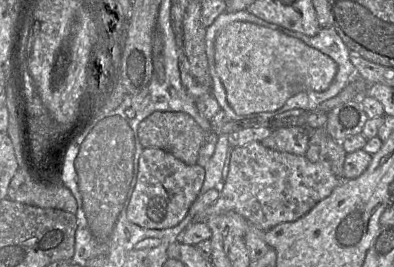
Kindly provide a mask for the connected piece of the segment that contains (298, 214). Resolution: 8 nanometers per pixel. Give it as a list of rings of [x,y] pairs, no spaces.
[[[251,142],[244,146],[233,147],[228,175],[222,182],[219,198],[197,213],[191,223],[206,223],[209,218],[216,215],[235,212],[266,232],[278,224],[296,221],[307,214],[319,201],[330,195],[339,183],[340,179],[332,172],[327,159],[310,162],[303,155],[279,152],[266,148],[261,142]]]

